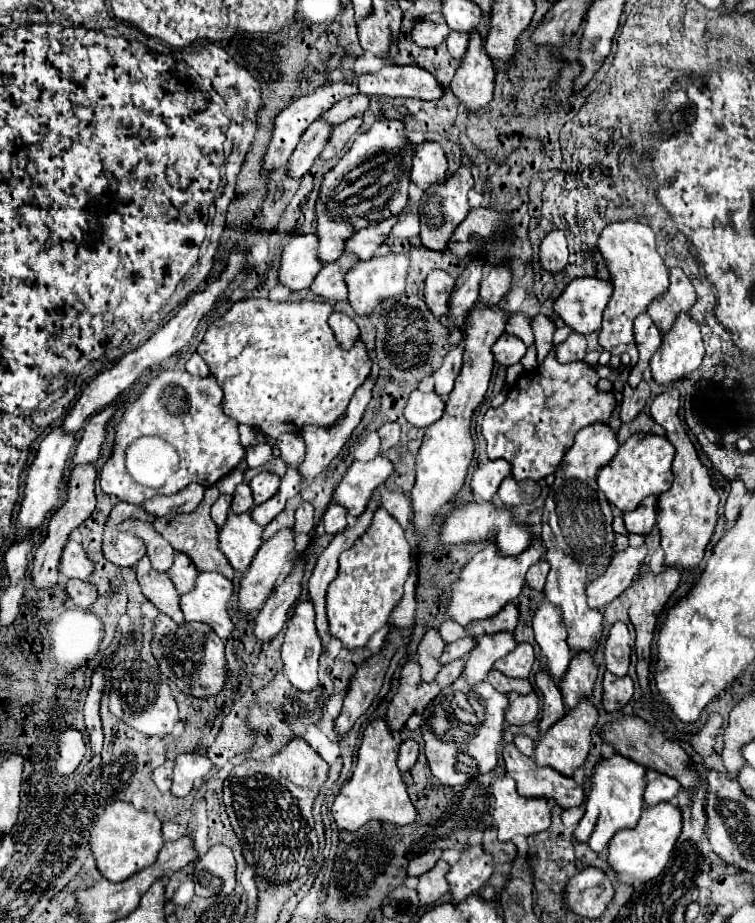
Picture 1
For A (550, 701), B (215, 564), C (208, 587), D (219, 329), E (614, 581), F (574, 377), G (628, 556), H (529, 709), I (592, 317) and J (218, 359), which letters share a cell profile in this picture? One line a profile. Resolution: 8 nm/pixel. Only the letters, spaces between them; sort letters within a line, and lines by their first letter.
A
B
C
D J
E G
F
H
I

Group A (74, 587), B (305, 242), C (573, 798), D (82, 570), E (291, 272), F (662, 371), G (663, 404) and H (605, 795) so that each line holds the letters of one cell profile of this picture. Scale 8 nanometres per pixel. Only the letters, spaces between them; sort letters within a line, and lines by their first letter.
A
B E
C
D
F
G
H

